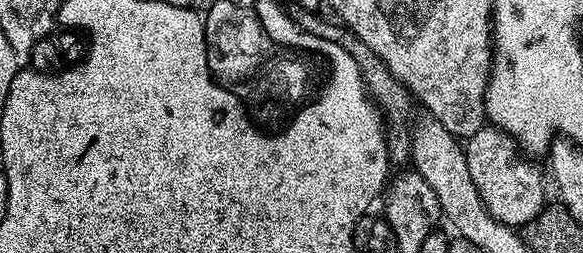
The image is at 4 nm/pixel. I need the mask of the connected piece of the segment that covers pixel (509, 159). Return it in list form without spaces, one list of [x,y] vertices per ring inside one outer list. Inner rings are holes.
[[[485,124],[473,137],[466,139],[465,149],[469,176],[473,176],[473,184],[477,184],[485,208],[498,222],[522,228],[540,214],[545,205],[543,174],[533,163],[526,162],[531,160],[521,156],[521,151],[511,135],[500,130],[498,126]]]

